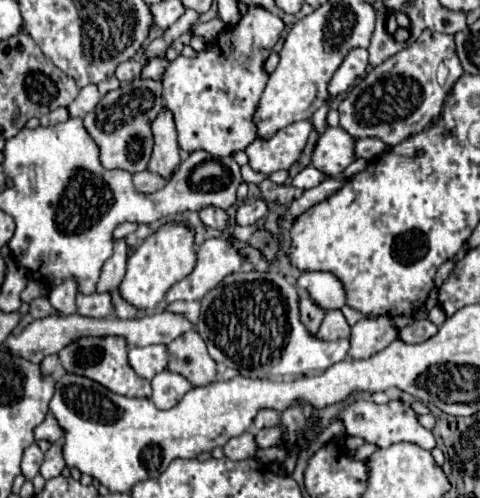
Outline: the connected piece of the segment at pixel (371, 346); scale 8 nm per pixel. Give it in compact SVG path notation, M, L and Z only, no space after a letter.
M388 316L362 318L352 326L348 356L354 360L370 358L376 352L384 350L392 340L396 340L396 336L398 328L392 324L392 318Z

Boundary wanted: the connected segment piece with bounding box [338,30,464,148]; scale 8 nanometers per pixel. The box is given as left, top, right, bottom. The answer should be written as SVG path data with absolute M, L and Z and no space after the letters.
M424 30L416 42L372 68L340 102L340 128L352 138L380 138L388 148L422 132L440 114L448 90L464 74L452 36Z

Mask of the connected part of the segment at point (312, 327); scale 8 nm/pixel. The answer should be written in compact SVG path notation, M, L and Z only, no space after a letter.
M300 290L300 318L304 322L304 326L308 328L310 334L316 334L318 328L320 328L320 322L322 318L326 316L326 310L320 308L310 296L308 292Z

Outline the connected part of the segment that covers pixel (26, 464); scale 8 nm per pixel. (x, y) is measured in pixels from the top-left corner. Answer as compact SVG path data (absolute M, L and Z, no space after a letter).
M32 444L24 450L24 456L22 456L22 474L26 476L26 480L32 480L38 470L40 470L40 464L44 460L44 454L40 452L38 444Z

